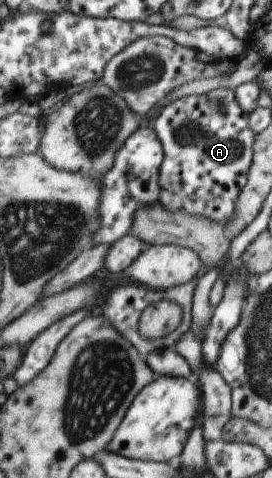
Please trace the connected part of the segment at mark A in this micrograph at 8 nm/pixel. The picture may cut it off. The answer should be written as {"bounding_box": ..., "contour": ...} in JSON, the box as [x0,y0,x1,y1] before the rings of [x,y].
{"bounding_box":[153,89,255,227],"contour":[[[213,89],[206,94],[193,94],[176,99],[153,119],[153,130],[163,144],[164,160],[160,165],[158,203],[169,212],[185,212],[189,216],[203,216],[222,227],[233,218],[236,200],[246,184],[249,166],[252,164],[252,143],[255,135],[249,128],[249,114],[241,110],[235,100],[235,89]]]}

